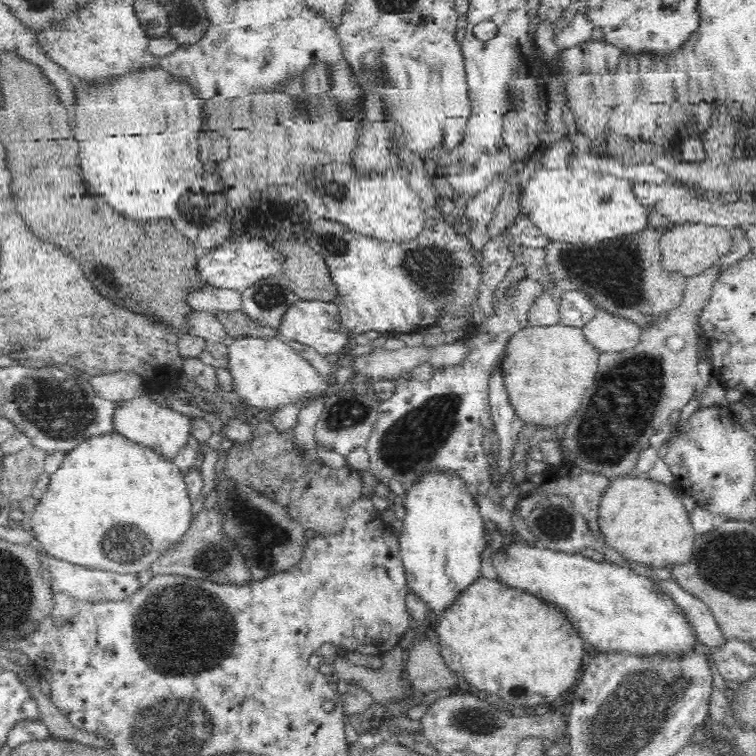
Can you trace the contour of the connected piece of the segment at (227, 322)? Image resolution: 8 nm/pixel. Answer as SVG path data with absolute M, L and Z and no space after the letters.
M218 310L214 316L224 325L224 331L231 337L258 336L266 339L278 337L278 329L262 326L259 321L250 318L242 310L234 312Z

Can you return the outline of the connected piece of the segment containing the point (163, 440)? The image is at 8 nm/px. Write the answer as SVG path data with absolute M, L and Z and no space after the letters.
M145 394L117 404L113 417L113 431L124 436L127 440L153 449L156 453L173 460L189 440L189 435L191 435L190 421L191 418L188 416L184 416L172 408L164 408L158 400L152 400L152 398L148 398L148 394Z

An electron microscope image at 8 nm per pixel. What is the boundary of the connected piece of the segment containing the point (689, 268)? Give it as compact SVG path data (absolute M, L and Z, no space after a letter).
M708 224L677 225L665 231L661 238L663 265L670 272L679 272L687 278L698 276L718 262L733 246L732 229Z

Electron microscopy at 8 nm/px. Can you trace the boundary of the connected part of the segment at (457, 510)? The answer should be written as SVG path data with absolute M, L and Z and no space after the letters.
M435 470L434 473L424 473L422 477L419 477L418 481L415 481L414 485L405 488L405 494L401 495L399 501L403 503L406 508L406 514L403 518L401 531L397 533L399 537L400 555L402 562L404 563L409 590L413 590L413 592L415 592L419 598L425 600L433 613L436 612L436 614L440 614L447 605L451 604L451 601L454 600L454 598L458 596L458 594L464 588L468 588L468 586L470 586L470 584L472 584L474 580L480 576L482 552L484 552L486 542L490 538L489 532L491 526L489 522L481 515L476 495L474 495L474 488L466 485L466 481L464 481L464 479L462 479L458 473L454 472L454 470Z

